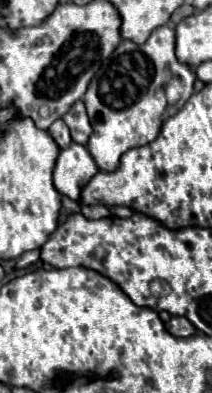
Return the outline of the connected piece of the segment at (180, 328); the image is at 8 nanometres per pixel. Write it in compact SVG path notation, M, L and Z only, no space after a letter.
M172 316L170 322L166 324L166 328L172 336L192 336L192 334L196 334L196 328L188 320L178 318L178 316Z

